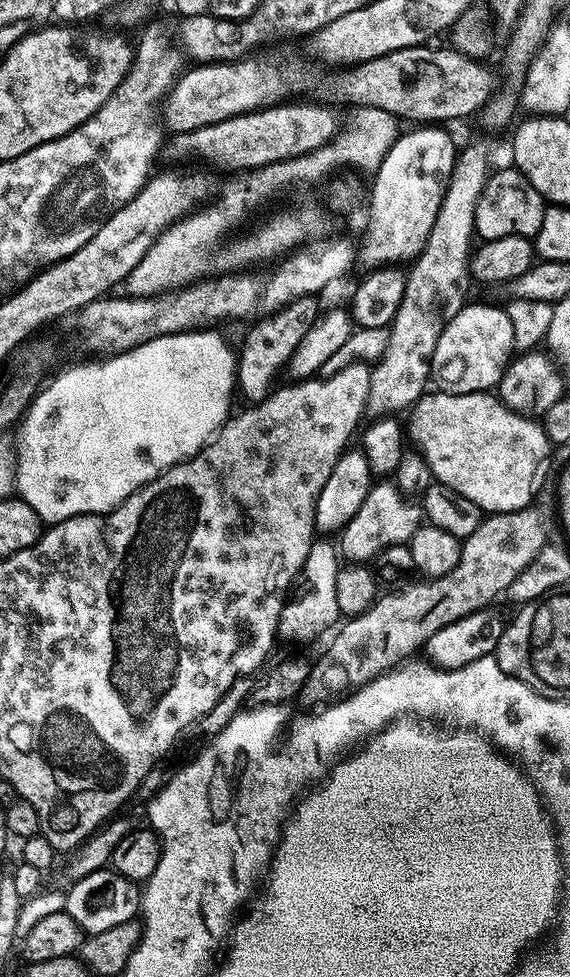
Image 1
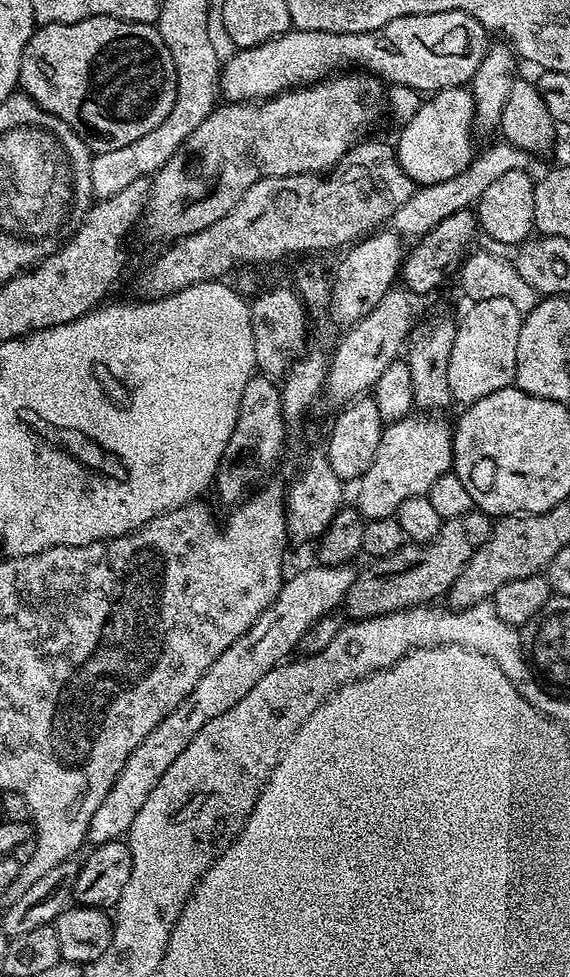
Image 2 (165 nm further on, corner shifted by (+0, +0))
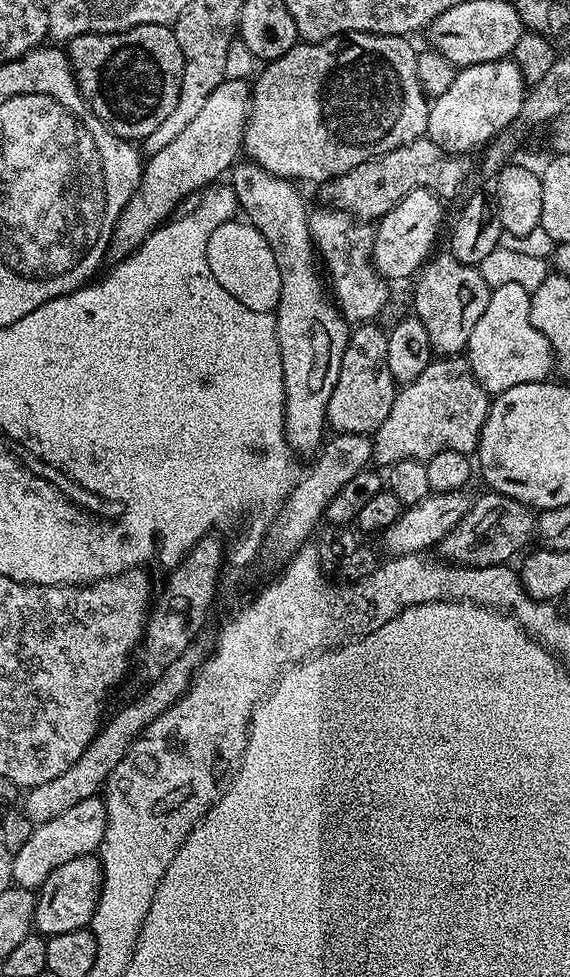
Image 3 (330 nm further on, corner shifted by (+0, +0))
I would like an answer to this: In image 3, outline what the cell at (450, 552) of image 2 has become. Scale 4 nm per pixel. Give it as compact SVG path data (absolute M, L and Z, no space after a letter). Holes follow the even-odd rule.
M491 490L485 493L473 499L470 511L462 516L461 521L439 544L439 555L445 561L467 568L509 563L510 558L531 540L532 534L535 535L538 520L533 509L508 495Z

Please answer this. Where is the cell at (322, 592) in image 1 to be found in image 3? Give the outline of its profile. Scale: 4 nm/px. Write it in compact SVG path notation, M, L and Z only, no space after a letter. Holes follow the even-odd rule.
M251 162L237 163L231 169L230 183L240 203L240 212L246 217L247 222L266 238L267 245L274 252L274 259L278 262L281 274L281 300L276 306L274 315L284 379L284 439L297 454L312 451L315 453L326 439L328 419L326 406L330 406L330 394L334 394L334 385L338 383L342 354L346 354L348 345L350 324L345 320L343 312L326 287L326 280L318 263L316 246L312 243L312 231L308 225L310 212L309 209L304 209L304 200L296 189L299 187L285 176L270 174L270 170Z

